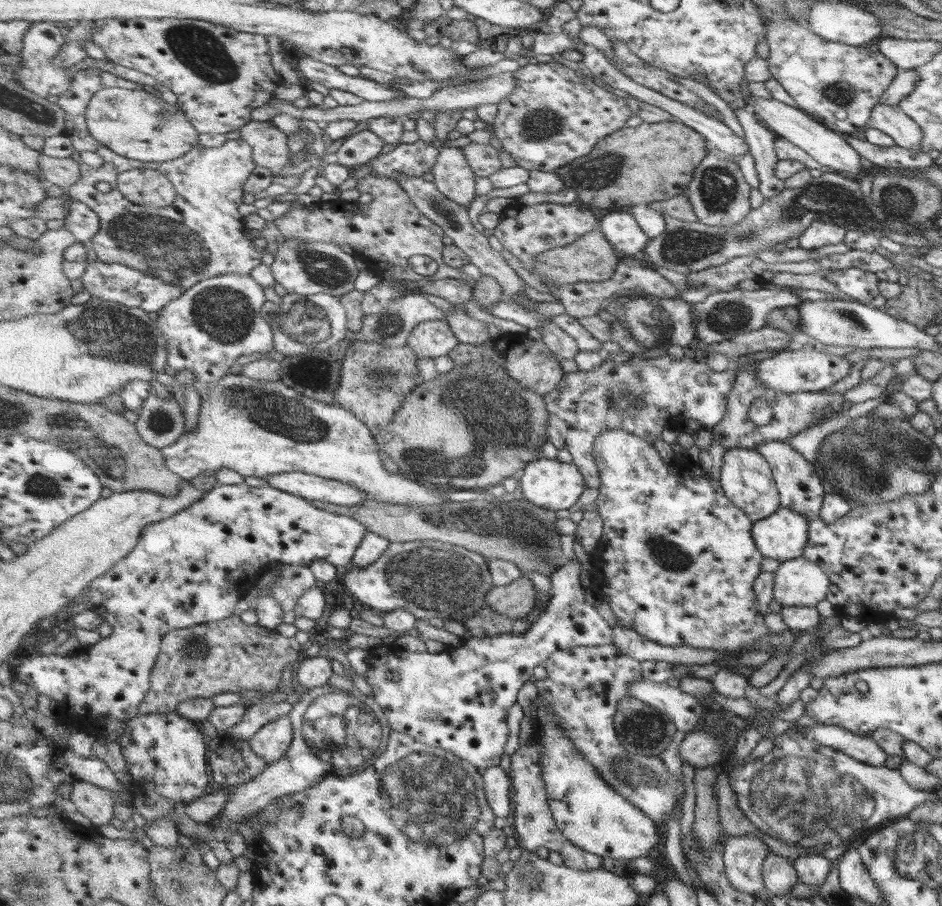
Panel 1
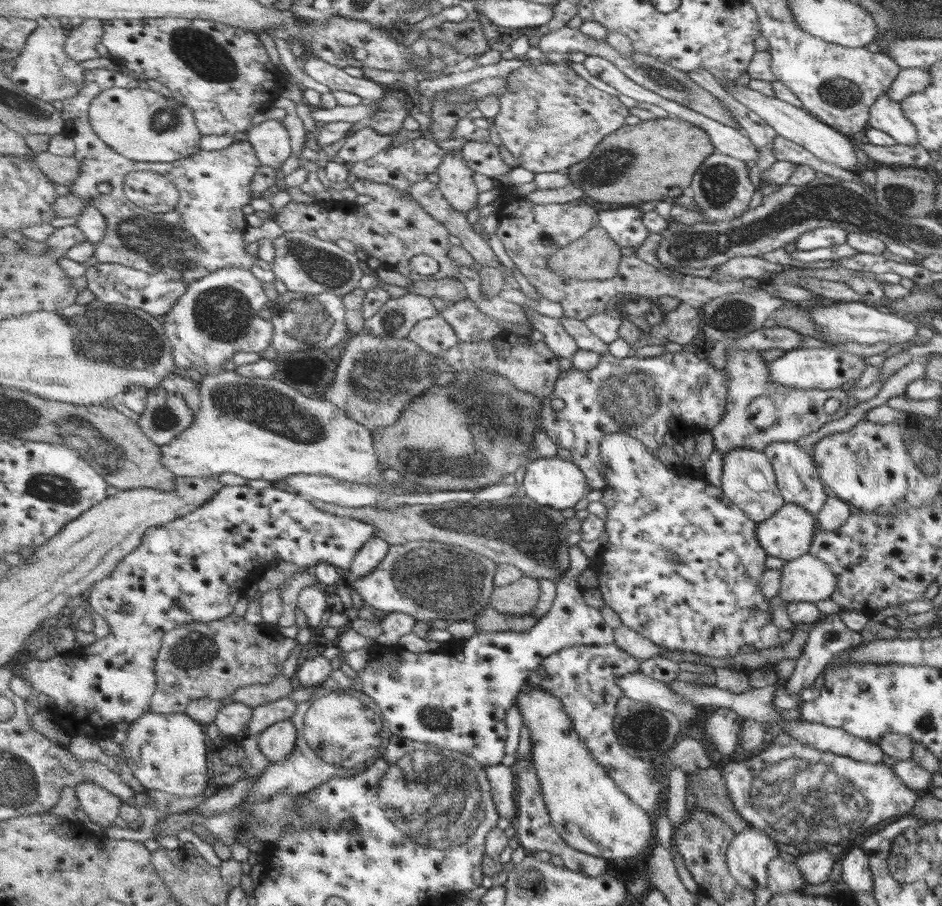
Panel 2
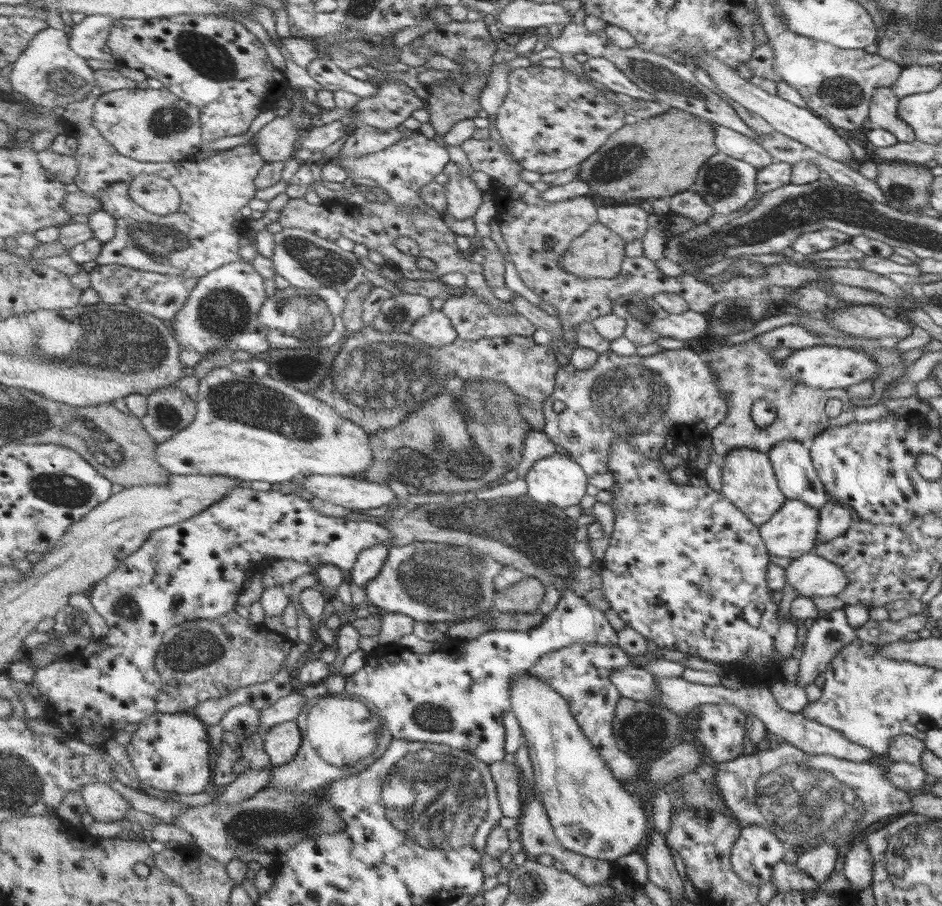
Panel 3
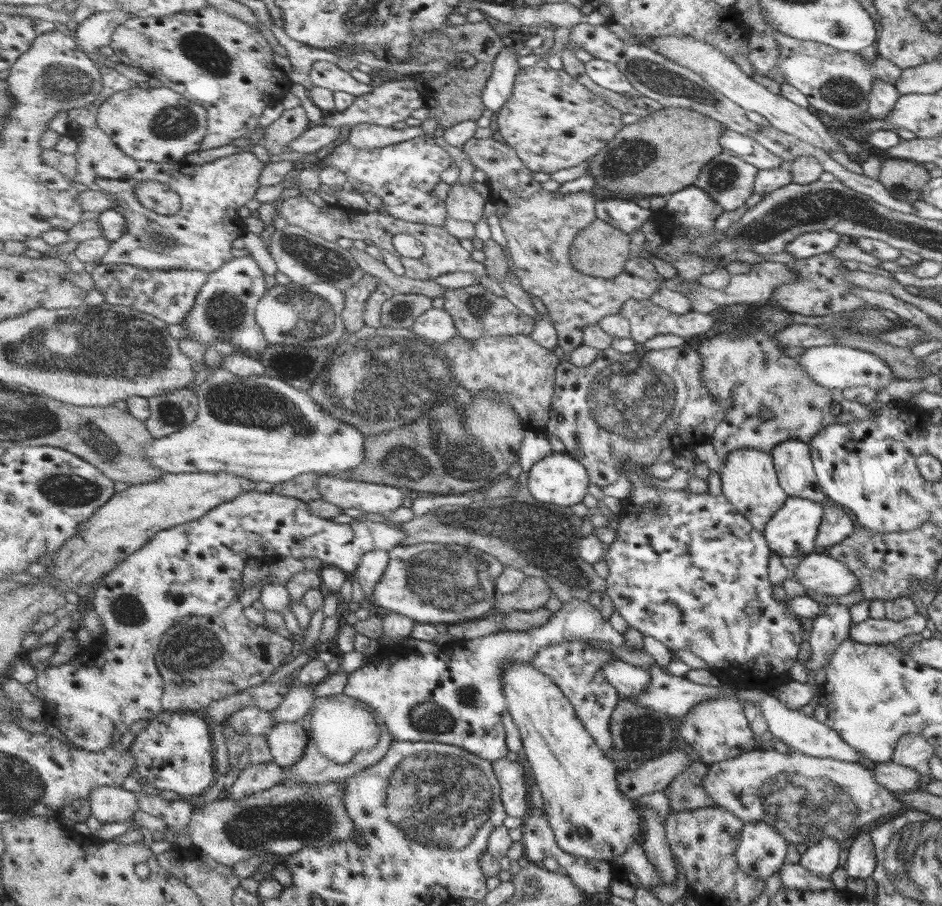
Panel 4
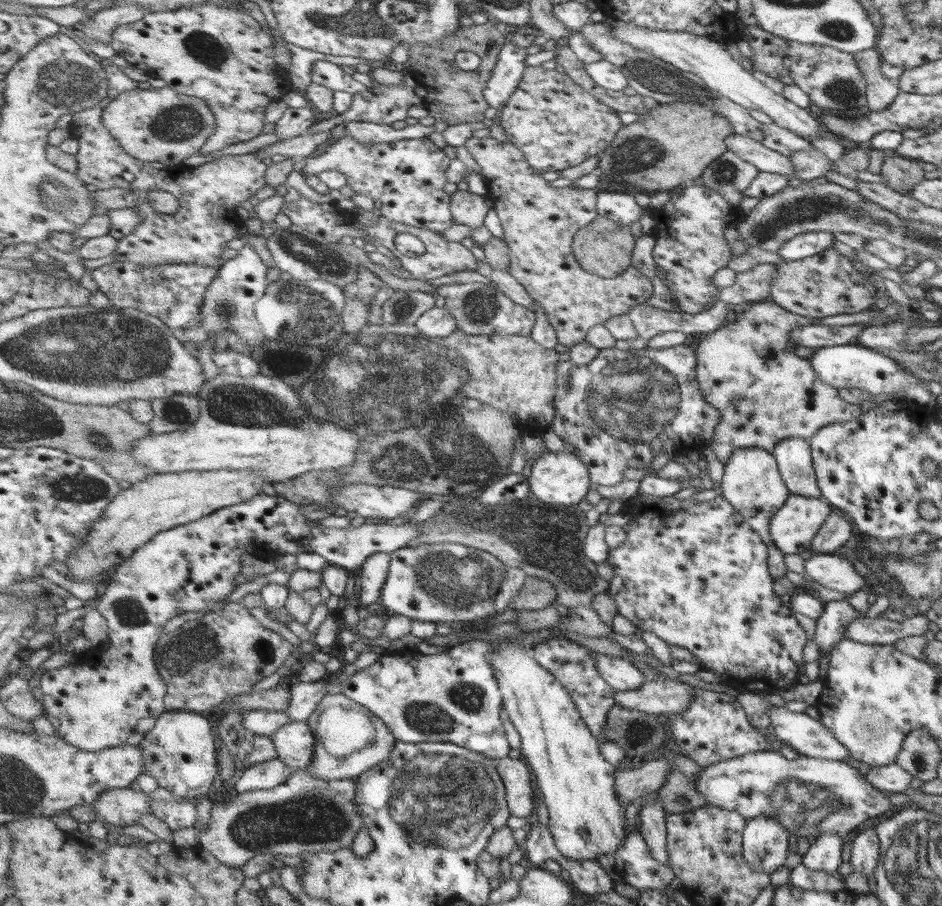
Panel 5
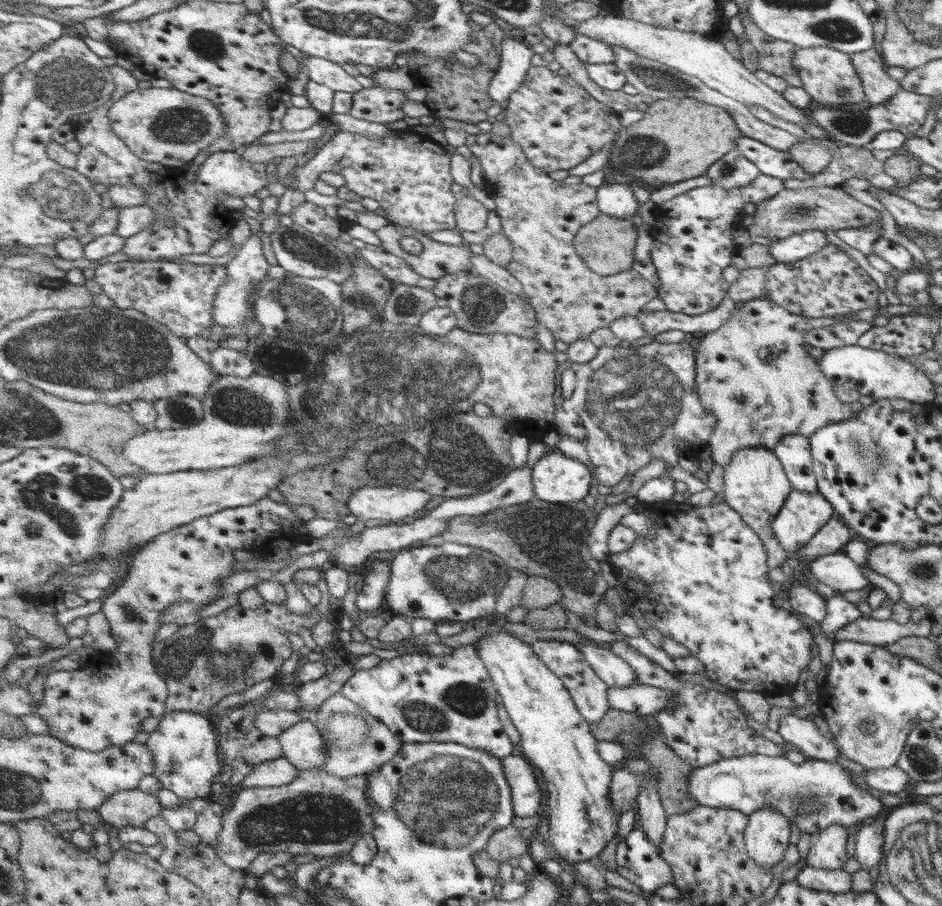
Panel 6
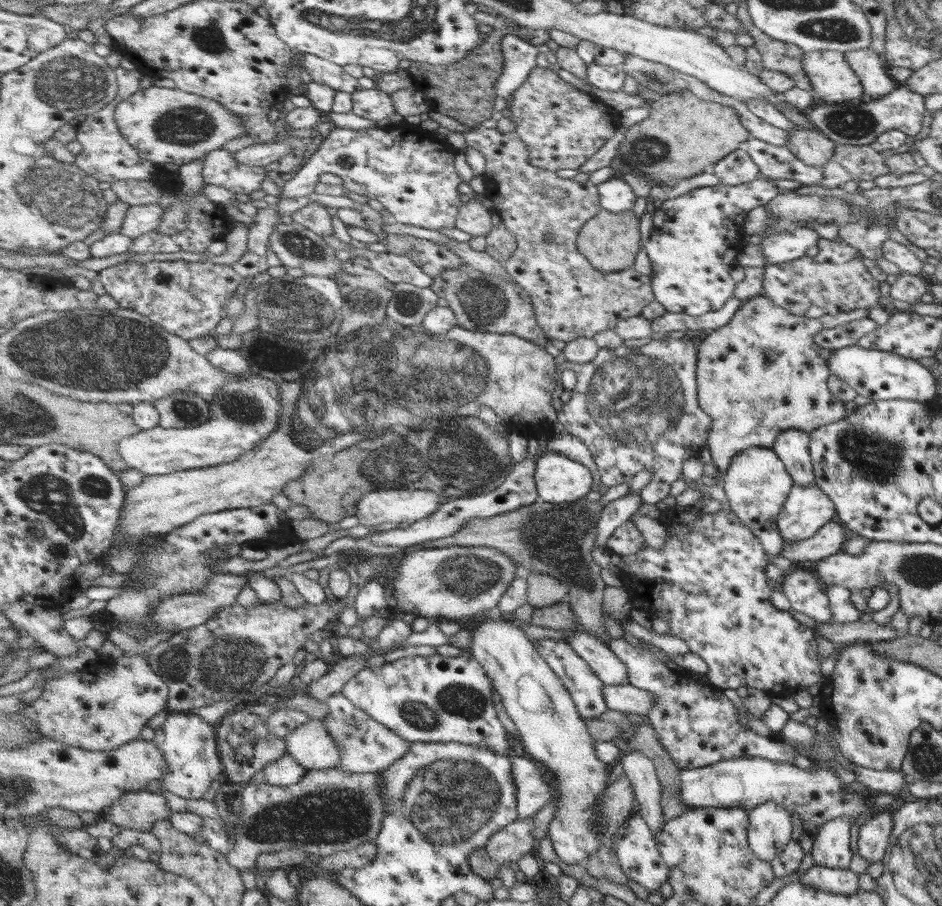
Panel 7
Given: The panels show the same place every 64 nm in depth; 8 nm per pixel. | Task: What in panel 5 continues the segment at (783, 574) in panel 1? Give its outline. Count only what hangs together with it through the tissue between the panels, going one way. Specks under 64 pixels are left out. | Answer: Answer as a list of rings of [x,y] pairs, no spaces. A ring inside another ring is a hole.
[[[831,553],[804,556],[803,572],[815,584],[841,594],[851,594],[865,588],[864,578],[855,572],[852,564]]]

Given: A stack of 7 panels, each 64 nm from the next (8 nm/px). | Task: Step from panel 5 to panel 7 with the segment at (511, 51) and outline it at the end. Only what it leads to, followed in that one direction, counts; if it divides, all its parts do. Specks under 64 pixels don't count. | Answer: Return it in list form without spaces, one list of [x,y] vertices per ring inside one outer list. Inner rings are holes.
[[[507,33],[502,42],[505,58],[503,73],[495,83],[495,94],[505,98],[509,104],[513,100],[513,93],[523,86],[530,78],[531,71],[537,67],[537,46],[525,39]]]

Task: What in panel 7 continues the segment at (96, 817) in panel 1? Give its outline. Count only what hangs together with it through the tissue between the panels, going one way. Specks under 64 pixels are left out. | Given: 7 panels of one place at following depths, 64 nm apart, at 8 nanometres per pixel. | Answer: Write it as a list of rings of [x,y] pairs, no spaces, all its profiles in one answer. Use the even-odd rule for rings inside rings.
[[[138,791],[122,794],[118,802],[105,809],[102,816],[121,828],[151,831],[155,821],[169,820],[171,810],[160,793]]]

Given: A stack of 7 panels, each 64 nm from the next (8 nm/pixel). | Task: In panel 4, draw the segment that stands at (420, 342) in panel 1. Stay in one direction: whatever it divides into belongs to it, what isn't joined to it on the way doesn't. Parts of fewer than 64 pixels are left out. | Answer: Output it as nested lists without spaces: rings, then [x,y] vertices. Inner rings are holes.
[[[433,308],[422,315],[412,327],[417,336],[443,344],[458,334],[453,318],[444,310]]]

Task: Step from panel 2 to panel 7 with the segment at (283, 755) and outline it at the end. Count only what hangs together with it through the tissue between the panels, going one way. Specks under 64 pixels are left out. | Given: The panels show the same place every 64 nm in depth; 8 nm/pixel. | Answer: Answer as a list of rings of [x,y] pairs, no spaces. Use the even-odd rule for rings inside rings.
[[[312,718],[284,740],[289,754],[307,771],[337,768],[341,759],[339,744],[333,741],[320,720]]]

